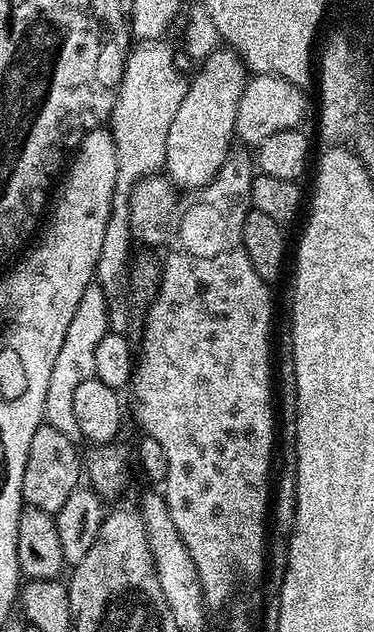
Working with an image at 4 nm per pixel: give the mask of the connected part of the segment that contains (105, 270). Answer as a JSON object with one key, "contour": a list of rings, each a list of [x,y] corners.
{"contour":[[[146,39],[132,48],[125,62],[125,72],[121,86],[117,88],[117,100],[111,116],[111,130],[115,137],[117,150],[117,180],[112,197],[112,215],[108,219],[103,237],[103,249],[97,263],[96,280],[107,297],[109,307],[109,328],[113,332],[126,334],[129,327],[128,272],[131,258],[129,251],[133,246],[129,221],[129,192],[145,178],[160,172],[165,165],[167,149],[167,129],[187,86],[186,76],[176,67],[173,60],[174,48],[169,48],[161,39]]]}

